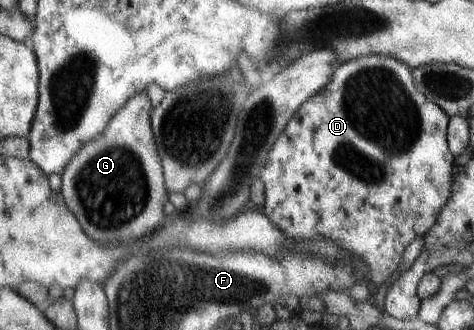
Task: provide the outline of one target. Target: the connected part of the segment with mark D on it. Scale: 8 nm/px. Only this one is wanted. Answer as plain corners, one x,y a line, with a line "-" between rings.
375,54
361,56
342,64
335,64
334,69
329,83
301,104
301,107
287,122
283,133
277,137
268,151
266,163
260,171
260,179
263,181
265,191
265,204
260,210
288,238
301,242
324,238
337,244
341,250
360,258
370,268
369,279
379,287
400,267
403,252
407,249
410,241
428,232
437,216
440,216
443,204
446,204
449,199
453,183
451,169
454,161
454,155
449,149
446,138
450,116
437,104
429,101
425,94
416,88
412,69
392,57

